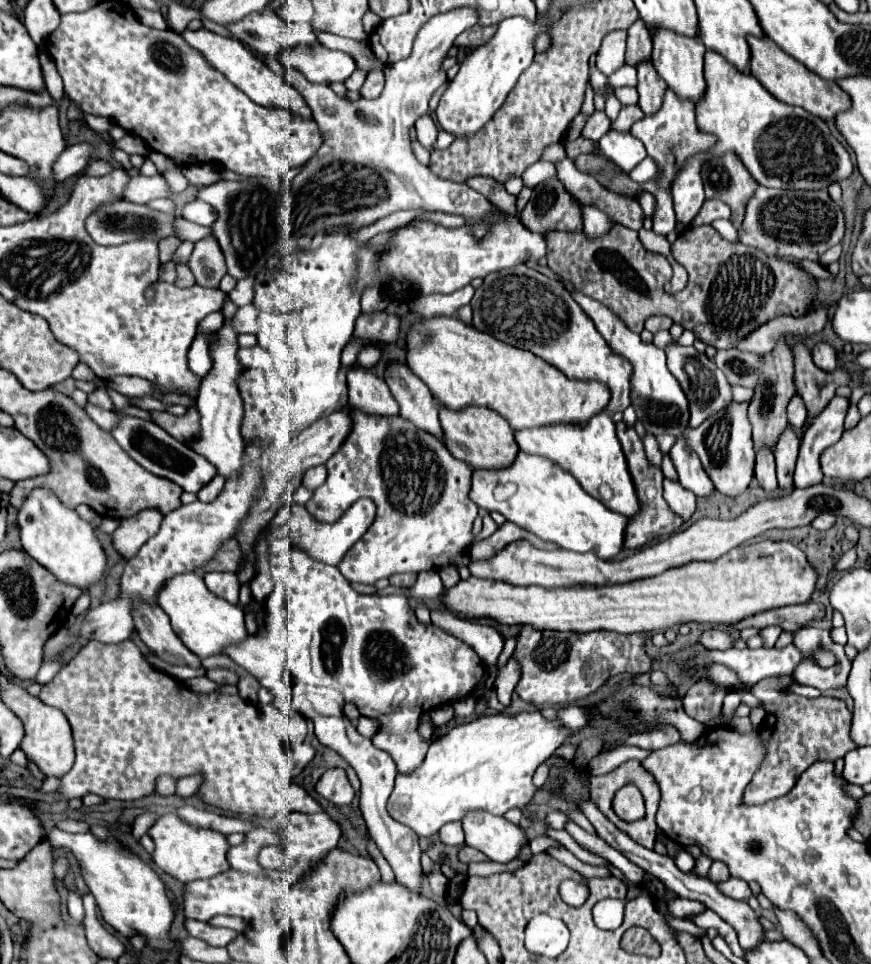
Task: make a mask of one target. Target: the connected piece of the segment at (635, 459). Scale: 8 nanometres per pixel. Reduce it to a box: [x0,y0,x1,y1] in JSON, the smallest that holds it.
[616,422,684,548]

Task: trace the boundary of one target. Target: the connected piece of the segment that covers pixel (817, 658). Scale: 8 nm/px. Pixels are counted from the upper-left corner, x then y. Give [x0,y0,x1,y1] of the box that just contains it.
[812,648,836,668]

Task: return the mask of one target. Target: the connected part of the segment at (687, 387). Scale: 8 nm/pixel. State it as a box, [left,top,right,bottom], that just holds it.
[666,342,732,428]

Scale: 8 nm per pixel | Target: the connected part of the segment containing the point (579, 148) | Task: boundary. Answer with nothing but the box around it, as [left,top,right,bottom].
[564,138,594,160]

